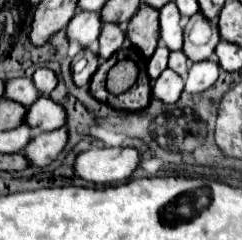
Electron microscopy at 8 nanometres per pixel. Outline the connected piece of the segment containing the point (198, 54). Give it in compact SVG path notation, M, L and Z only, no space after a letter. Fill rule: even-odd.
M185 38L185 44L183 44L183 52L187 54L187 58L191 62L201 62L201 60L207 60L209 56L213 56L215 52L215 46L219 44L219 38L213 38L211 42L207 42L205 46L195 46L189 38Z

